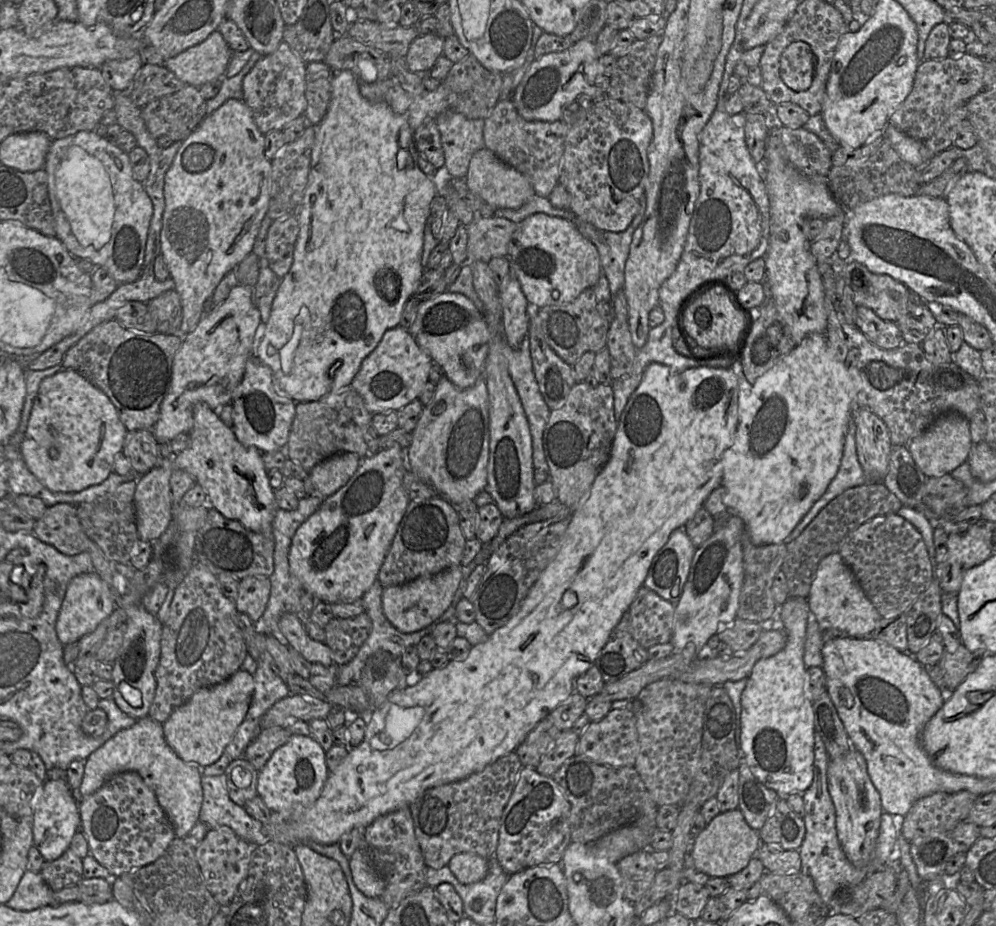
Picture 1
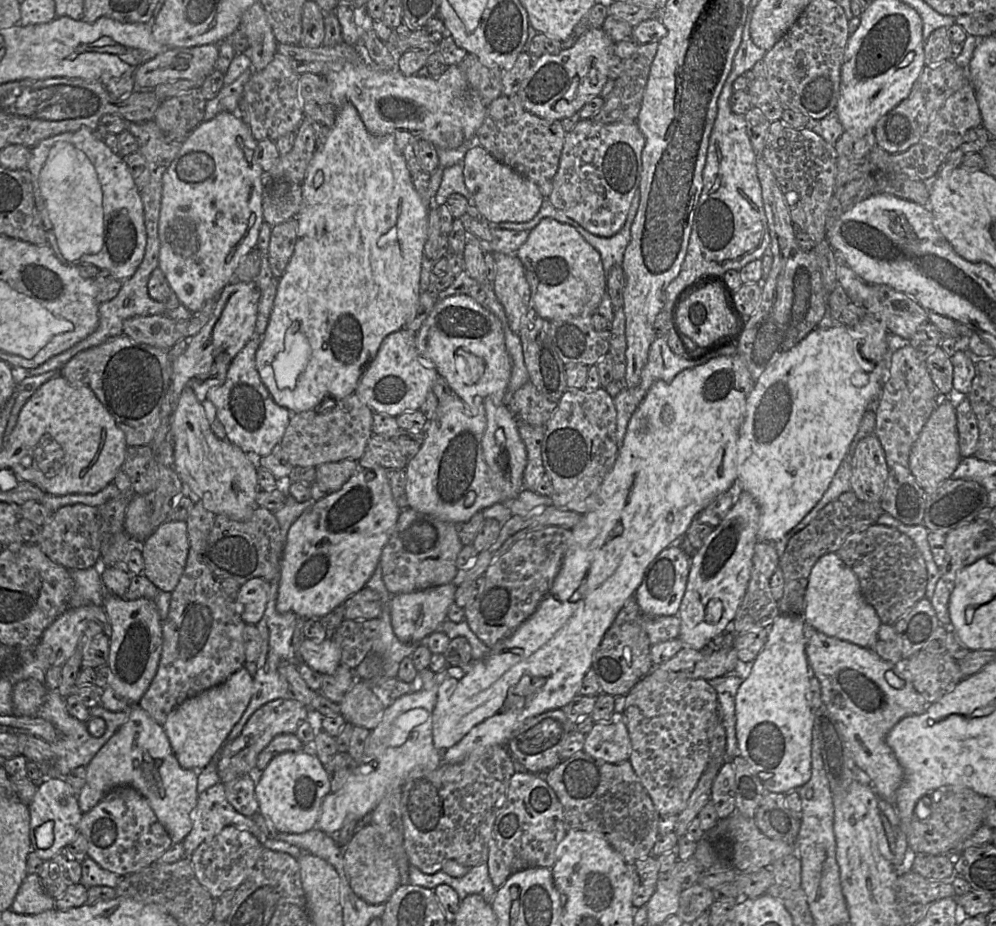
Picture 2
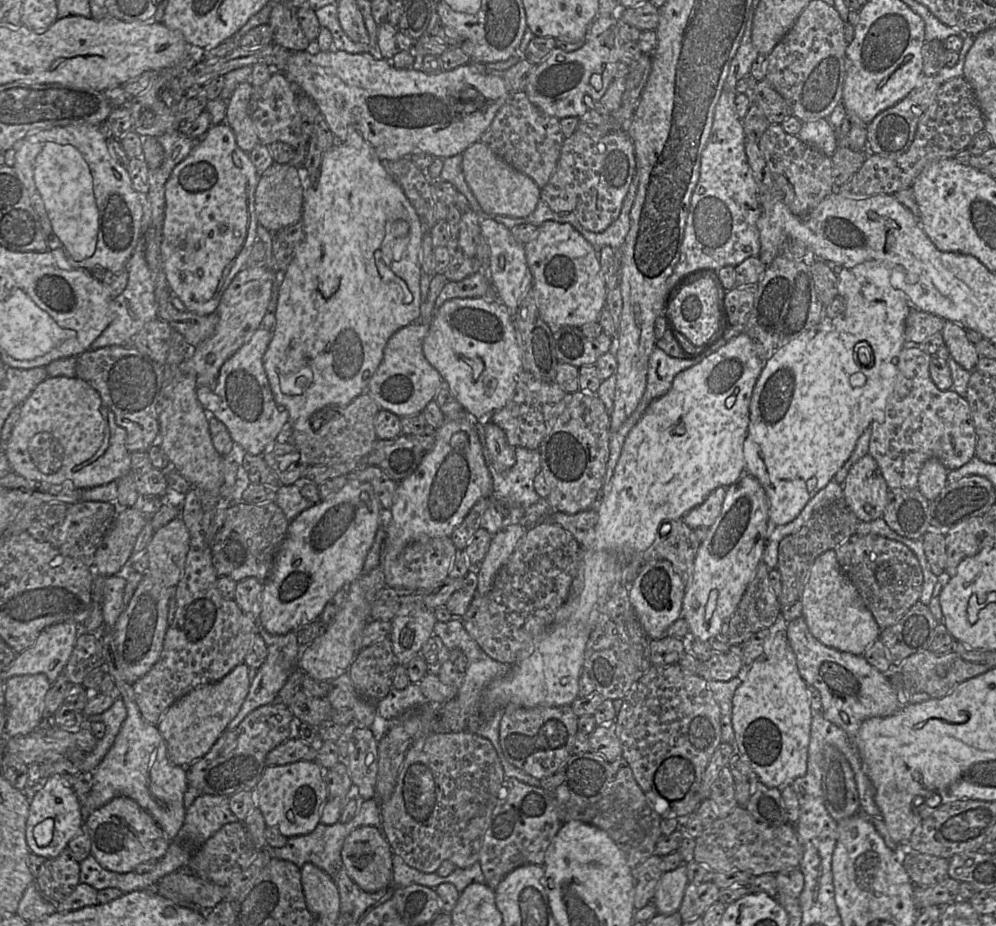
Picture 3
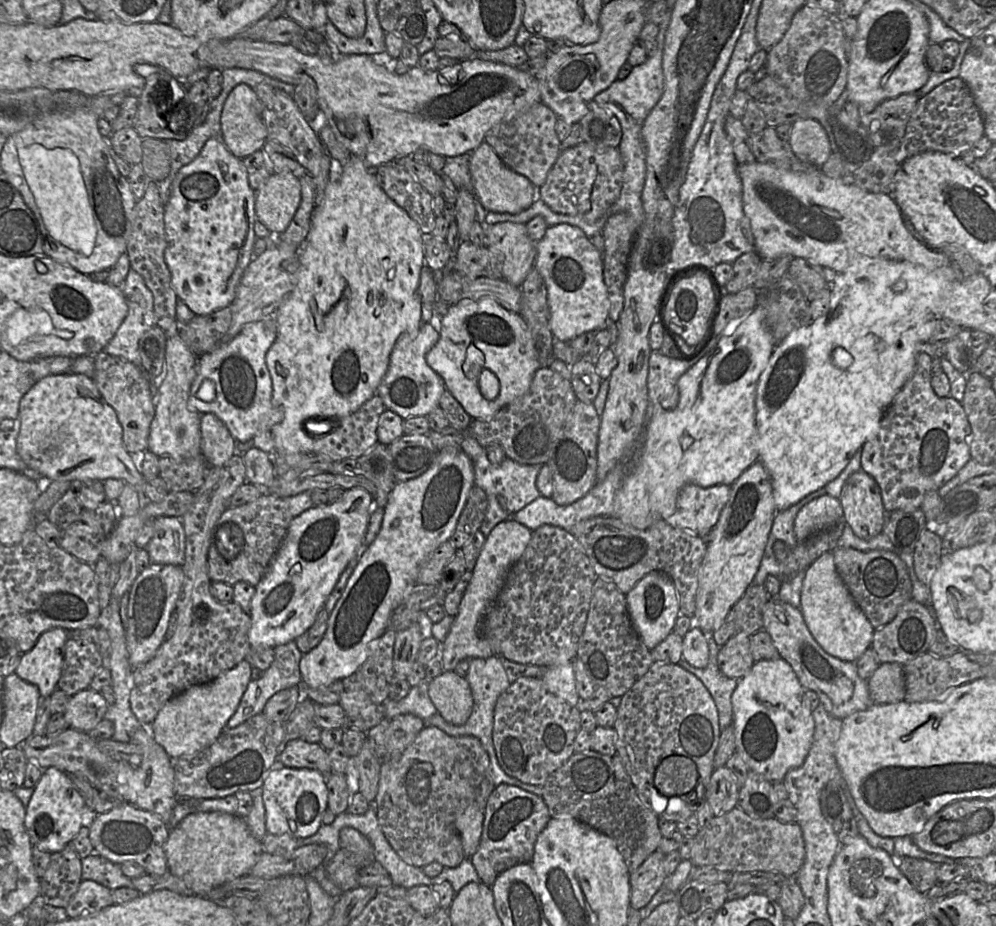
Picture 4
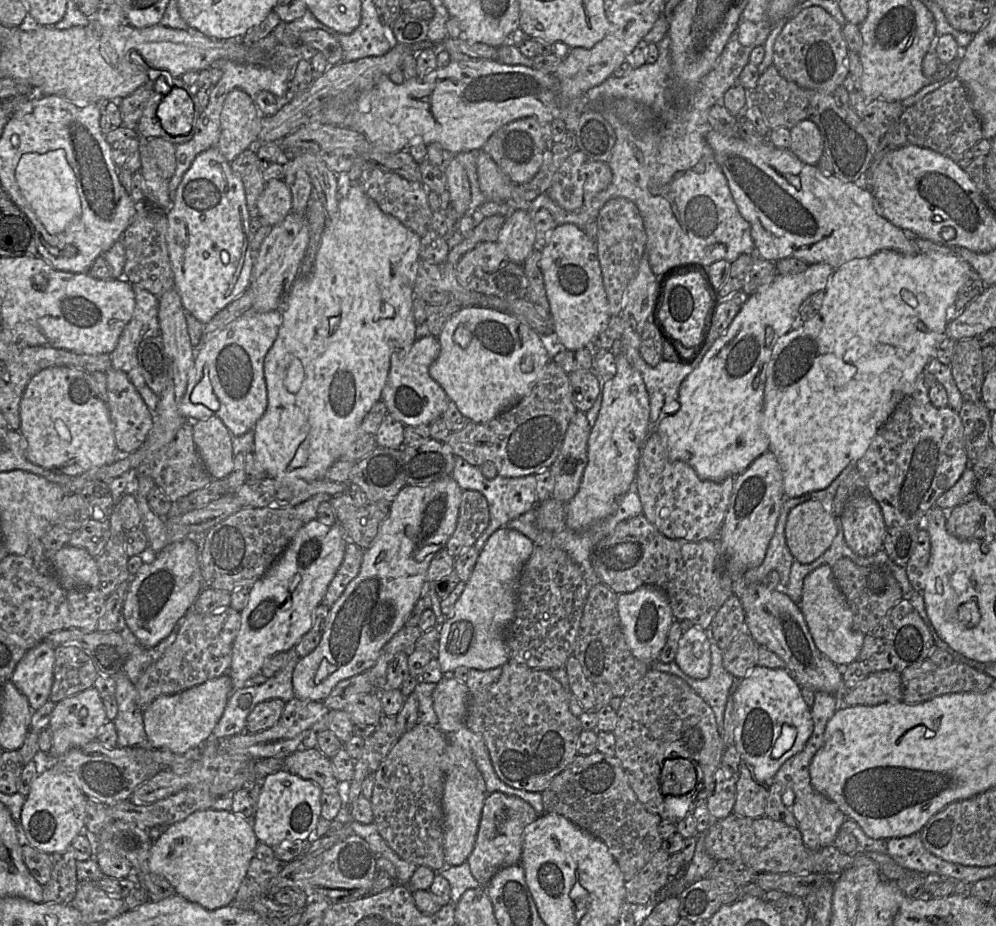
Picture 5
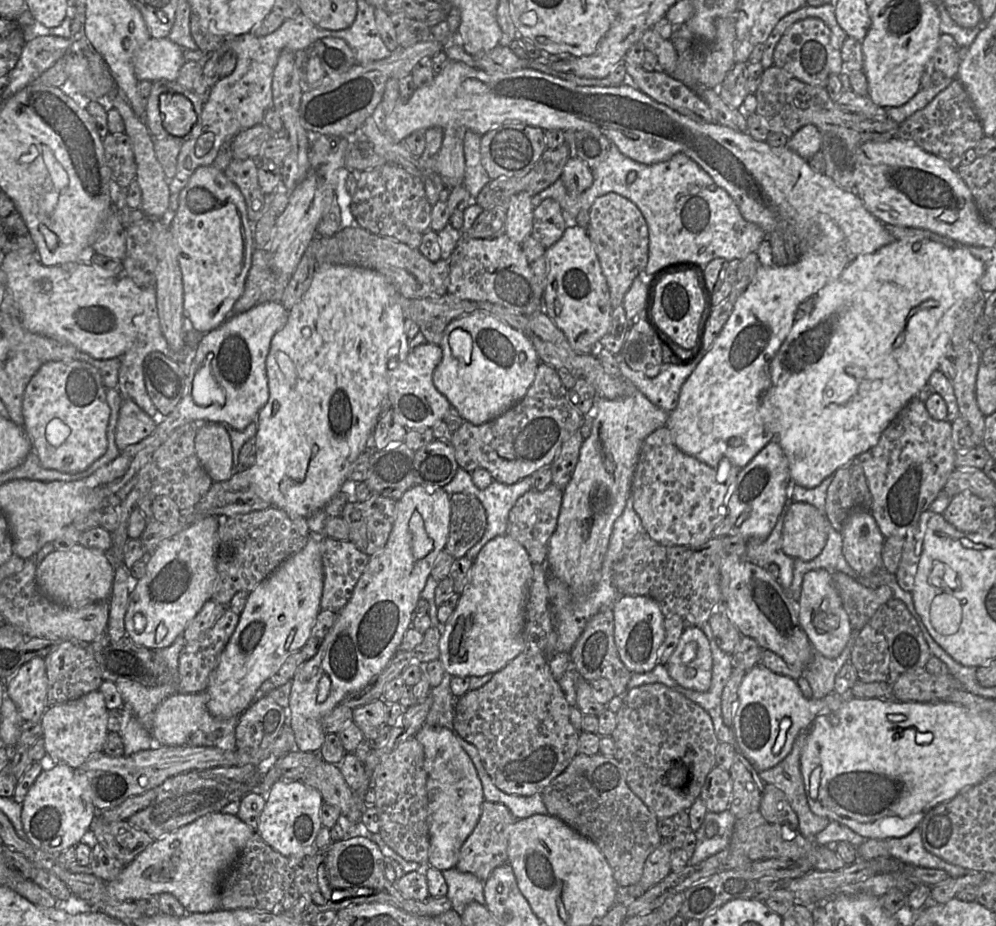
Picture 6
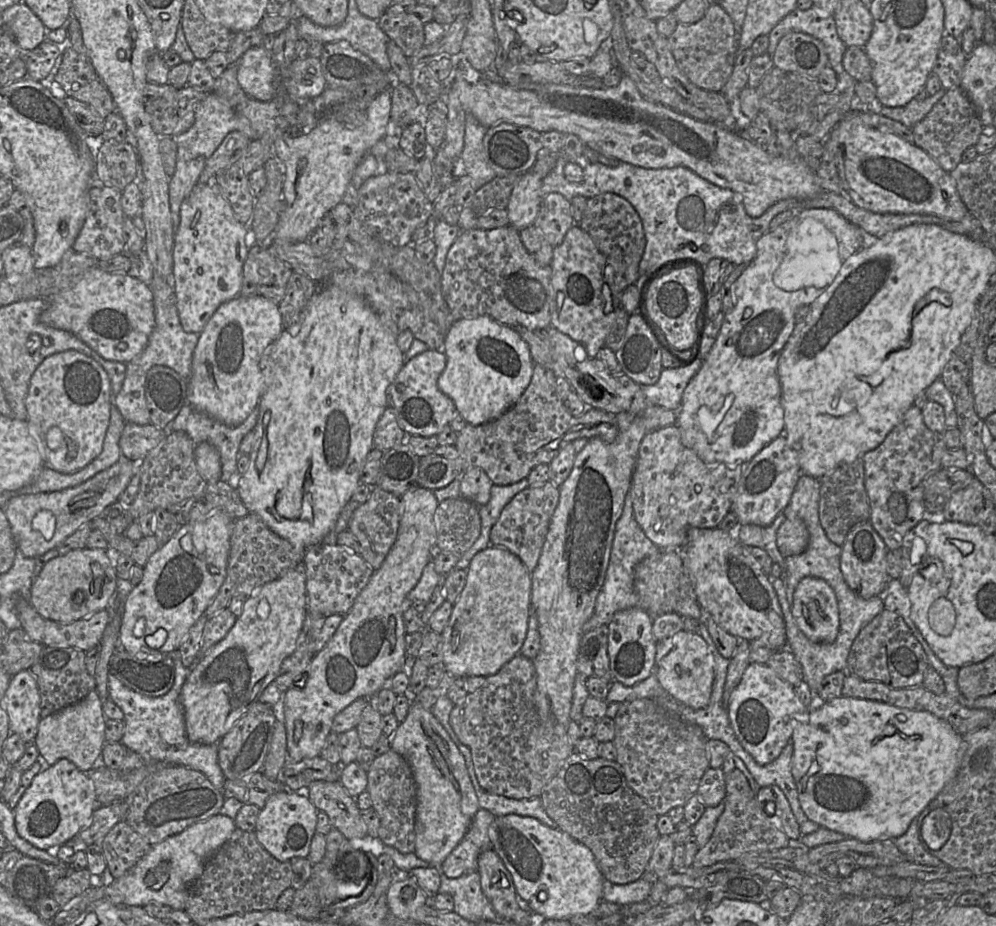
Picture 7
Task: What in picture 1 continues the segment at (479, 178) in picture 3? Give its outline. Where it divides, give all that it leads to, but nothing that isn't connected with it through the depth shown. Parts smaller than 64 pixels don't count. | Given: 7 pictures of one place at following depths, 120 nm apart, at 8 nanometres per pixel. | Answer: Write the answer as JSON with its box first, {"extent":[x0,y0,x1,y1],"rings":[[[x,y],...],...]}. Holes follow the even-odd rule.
{"extent":[466,147,535,209],"rings":[[[486,147],[473,154],[466,175],[466,185],[468,190],[478,195],[486,204],[498,208],[518,209],[535,195],[532,185],[524,175],[504,163]]]}

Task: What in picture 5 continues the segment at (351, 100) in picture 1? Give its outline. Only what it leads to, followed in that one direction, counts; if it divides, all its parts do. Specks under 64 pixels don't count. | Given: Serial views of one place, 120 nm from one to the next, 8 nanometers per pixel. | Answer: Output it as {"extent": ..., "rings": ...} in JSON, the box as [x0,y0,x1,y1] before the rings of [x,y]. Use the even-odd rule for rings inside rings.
{"extent":[253,182,421,481],"rings":[[[352,182],[347,195],[339,198],[338,210],[327,220],[316,254],[312,271],[299,275],[294,281],[282,311],[282,325],[278,336],[267,353],[264,373],[268,392],[268,406],[254,427],[253,452],[266,475],[280,481],[323,479],[330,466],[342,457],[355,440],[355,433],[372,406],[381,399],[382,389],[387,381],[392,351],[409,353],[416,340],[416,323],[413,317],[413,288],[420,261],[421,237],[404,226],[396,217],[384,213],[378,204],[365,194],[359,182]]]}

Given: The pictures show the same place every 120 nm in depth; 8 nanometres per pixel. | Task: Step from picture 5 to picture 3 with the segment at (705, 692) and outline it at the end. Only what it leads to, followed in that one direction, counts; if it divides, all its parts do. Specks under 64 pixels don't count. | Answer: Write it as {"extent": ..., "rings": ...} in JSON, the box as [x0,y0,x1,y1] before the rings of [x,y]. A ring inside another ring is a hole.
{"extent":[694,671,742,745],"rings":[[[709,671],[694,673],[705,679],[713,697],[720,708],[721,742],[735,745],[735,734],[732,725],[732,700],[736,689],[742,683],[737,676],[729,681],[712,679]]]}

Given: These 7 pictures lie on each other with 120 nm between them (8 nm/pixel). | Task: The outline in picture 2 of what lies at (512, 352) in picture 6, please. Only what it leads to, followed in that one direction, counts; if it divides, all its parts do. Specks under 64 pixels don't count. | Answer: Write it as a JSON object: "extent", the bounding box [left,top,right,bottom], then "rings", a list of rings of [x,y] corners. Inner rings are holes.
{"extent":[416,294,511,405],"rings":[[[455,294],[438,300],[416,332],[418,353],[435,365],[438,375],[445,378],[452,391],[466,404],[474,405],[474,397],[492,397],[504,402],[511,376],[511,360],[505,346],[500,320],[466,294]],[[462,349],[484,361],[484,371],[476,381],[469,379],[466,360],[456,351]]]}

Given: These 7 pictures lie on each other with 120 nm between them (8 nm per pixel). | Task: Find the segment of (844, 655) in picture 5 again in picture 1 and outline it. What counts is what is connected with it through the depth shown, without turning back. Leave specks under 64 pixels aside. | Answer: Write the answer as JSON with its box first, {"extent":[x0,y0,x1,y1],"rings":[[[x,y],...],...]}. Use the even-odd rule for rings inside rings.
{"extent":[807,552,881,638],"rings":[[[838,552],[827,555],[818,564],[807,600],[810,615],[822,626],[833,627],[852,638],[869,637],[881,618]]]}

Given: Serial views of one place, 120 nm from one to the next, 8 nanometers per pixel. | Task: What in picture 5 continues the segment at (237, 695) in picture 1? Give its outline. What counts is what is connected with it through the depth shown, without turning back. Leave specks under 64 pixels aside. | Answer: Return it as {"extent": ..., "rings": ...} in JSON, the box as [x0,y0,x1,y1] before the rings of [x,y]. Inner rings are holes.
{"extent":[143,673,232,755],"rings":[[[225,673],[177,694],[159,696],[143,712],[148,745],[183,755],[188,750],[203,745],[205,741],[212,740],[212,731],[221,718],[232,691],[231,677]]]}

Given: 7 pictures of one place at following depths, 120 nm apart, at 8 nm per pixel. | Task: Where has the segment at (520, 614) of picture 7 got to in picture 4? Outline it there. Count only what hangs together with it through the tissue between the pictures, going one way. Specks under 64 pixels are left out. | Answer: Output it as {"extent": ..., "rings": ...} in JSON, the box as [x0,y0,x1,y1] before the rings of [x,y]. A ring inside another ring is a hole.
{"extent":[443,519,532,671],"rings":[[[513,519],[498,523],[486,537],[472,570],[472,578],[459,604],[458,613],[454,616],[449,633],[443,642],[444,671],[454,670],[457,663],[464,659],[488,658],[495,655],[490,643],[481,635],[480,625],[503,588],[510,569],[524,553],[531,537],[532,531]]]}

